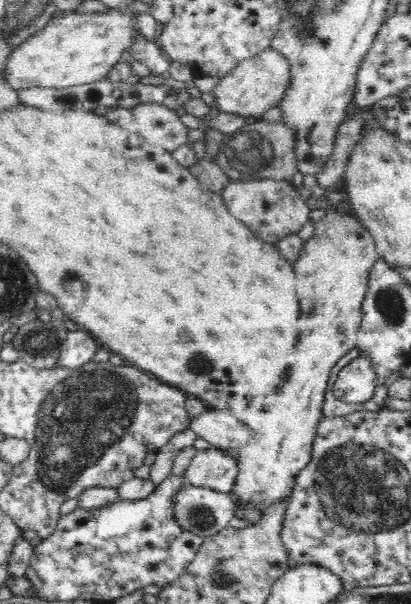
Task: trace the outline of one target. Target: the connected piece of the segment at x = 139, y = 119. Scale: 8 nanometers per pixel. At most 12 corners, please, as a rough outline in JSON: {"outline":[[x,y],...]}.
{"outline":[[157,104],[111,107],[107,117],[173,152],[187,129]]}

